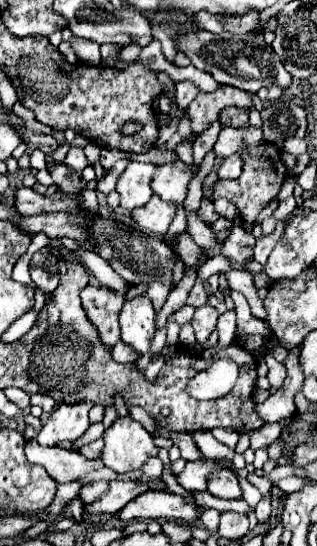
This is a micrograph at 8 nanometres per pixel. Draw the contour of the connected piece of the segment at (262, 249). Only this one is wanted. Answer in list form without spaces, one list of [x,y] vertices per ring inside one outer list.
[[[278,221],[276,231],[274,231],[272,235],[268,235],[266,239],[258,239],[258,241],[256,241],[256,245],[254,245],[254,259],[256,259],[262,267],[266,265],[266,259],[268,259],[270,251],[274,249],[276,241],[282,237],[282,233],[284,233],[284,225],[286,225],[286,221]]]

